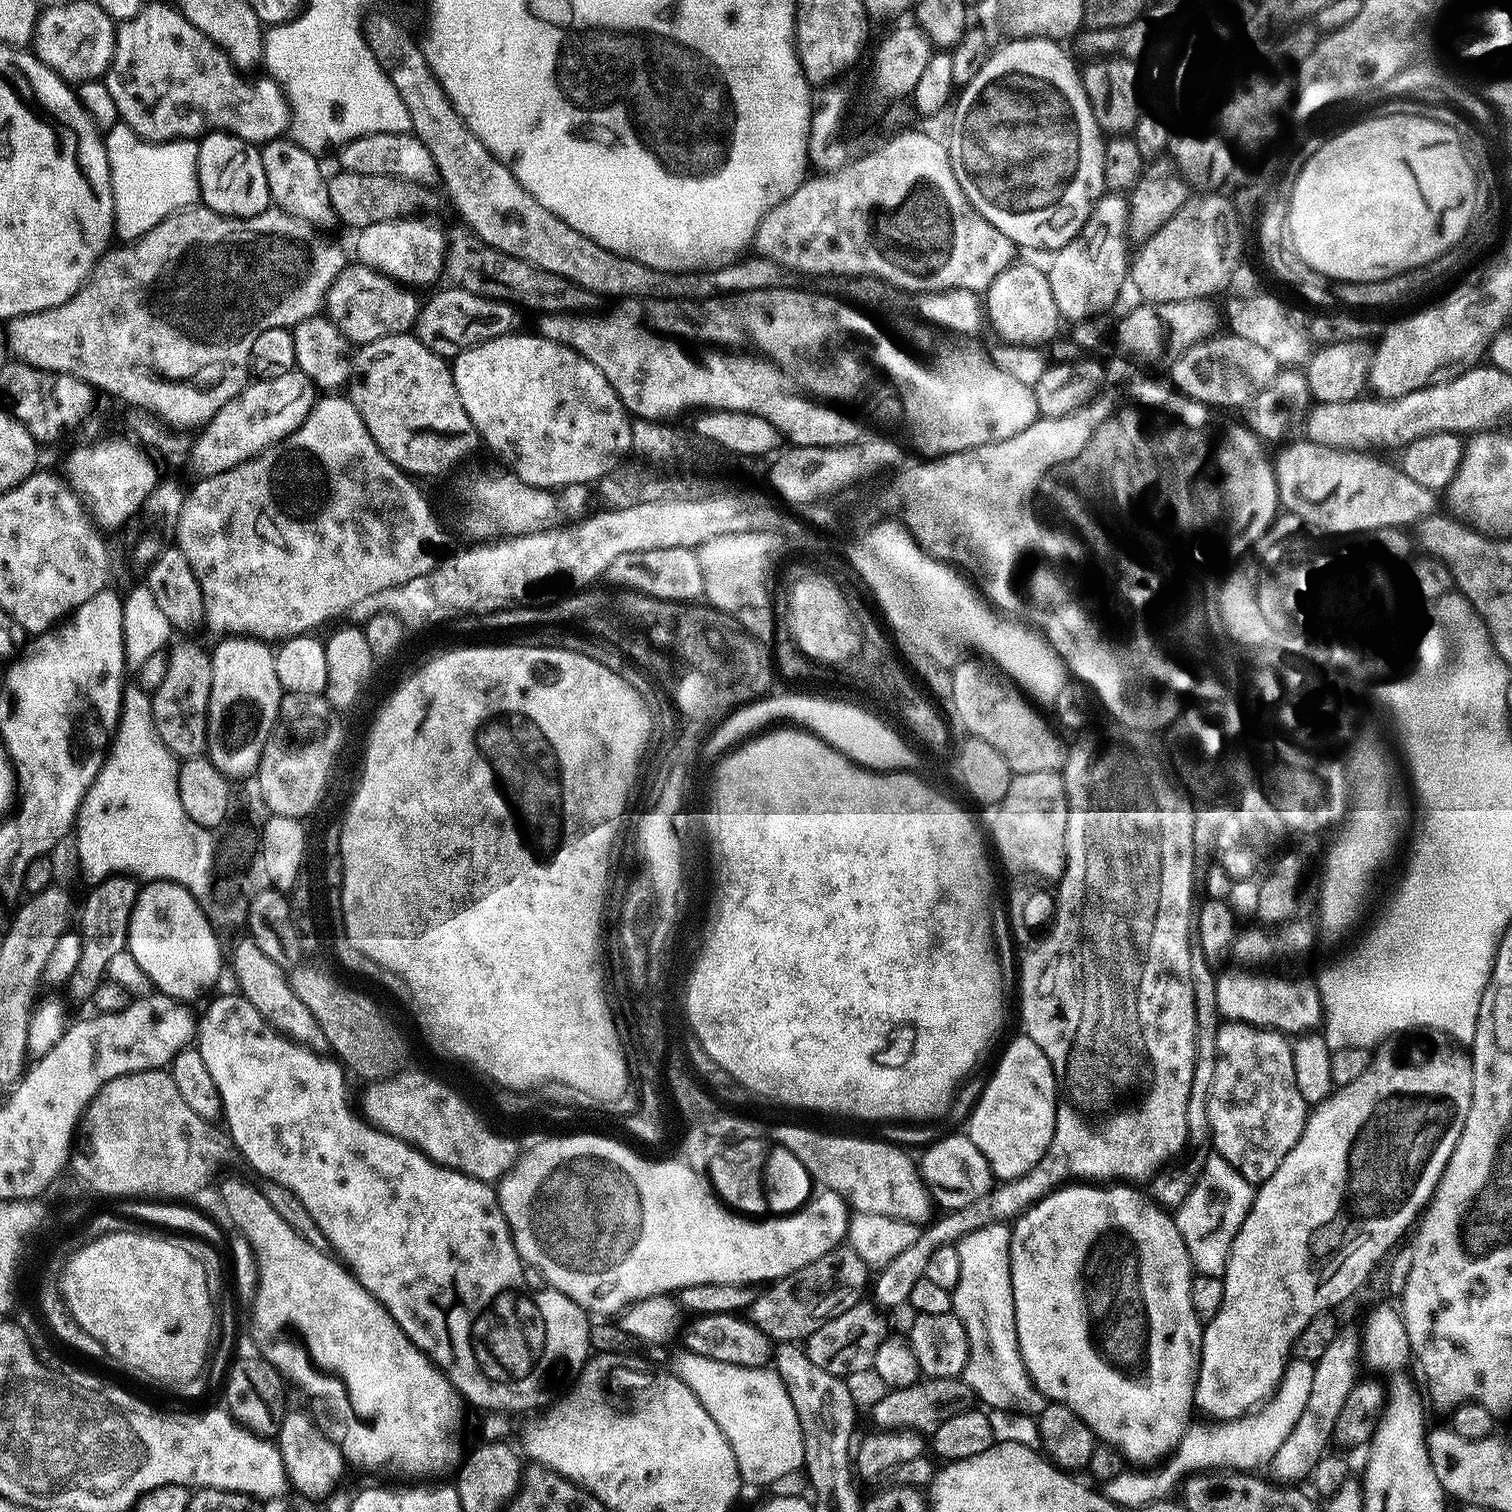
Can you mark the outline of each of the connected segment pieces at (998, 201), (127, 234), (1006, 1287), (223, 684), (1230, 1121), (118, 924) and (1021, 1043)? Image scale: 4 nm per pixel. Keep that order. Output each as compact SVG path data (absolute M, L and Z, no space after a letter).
M1021 36L1009 39L1007 42L1009 44L1002 45L996 53L993 51L985 59L978 74L974 74L974 78L970 78L968 85L959 89L958 95L955 97L954 107L951 109L951 112L953 111L952 129L949 130L948 136L946 135L950 166L954 166L954 178L958 178L958 186L962 186L966 198L970 198L970 202L976 207L978 214L982 214L982 218L986 218L986 222L998 226L998 230L1002 230L1002 234L1006 234L1006 238L1010 238L1021 249L1048 248L1047 250L1055 250L1066 246L1066 242L1070 242L1077 236L1082 230L1086 218L1090 218L1093 203L1105 195L1106 189L1102 174L1105 137L1090 110L1090 102L1086 98L1084 81L1078 71L1078 64L1076 68L1075 62L1068 57L1063 43L1050 40L1046 36Z
M118 122L107 129L104 149L108 155L114 194L114 232L121 241L138 239L170 214L193 207L200 200L196 173L200 146L195 139L144 140L130 125Z
M1007 1223L982 1226L963 1236L957 1244L960 1273L956 1287L951 1289L952 1312L962 1322L968 1339L968 1367L962 1373L962 1380L972 1387L972 1392L981 1400L981 1405L989 1409L1016 1411L1022 1415L1039 1417L1040 1412L1050 1402L1038 1391L1030 1374L1024 1369L1024 1359L1018 1346L1018 1330L1014 1318L1014 1290L1010 1270L1010 1242L1012 1230Z
M228 634L216 644L216 649L211 649L210 655L212 657L212 677L210 678L210 706L208 707L208 746L206 755L212 761L214 766L218 766L218 770L224 776L235 778L235 776L251 777L255 773L256 767L260 765L262 758L262 750L266 746L268 736L272 732L272 727L280 718L280 698L282 689L278 682L278 670L274 670L274 662L276 661L276 654L271 643L265 642L254 636L246 636L243 634Z
M1238 1020L1221 1023L1218 1034L1218 1058L1214 1066L1212 1096L1208 1100L1212 1146L1219 1159L1230 1162L1249 1186L1259 1186L1278 1170L1278 1166L1290 1154L1298 1142L1308 1121L1310 1105L1302 1098L1298 1078L1294 1072L1293 1041L1285 1033L1271 1028L1255 1028L1253 1024L1241 1024Z
M121 874L108 876L105 880L93 883L88 889L88 897L80 908L78 925L82 950L74 972L66 981L69 994L76 1000L83 996L84 999L91 997L93 990L105 979L110 958L127 949L131 912L139 898L141 885L133 877Z
M1017 1034L1005 1046L992 1077L987 1077L983 1092L966 1120L967 1136L974 1142L974 1146L978 1146L978 1150L982 1150L997 1181L1013 1180L1038 1166L1050 1146L1050 1138L1054 1138L1057 1103L1058 1085L1052 1064L1033 1040L1023 1034Z

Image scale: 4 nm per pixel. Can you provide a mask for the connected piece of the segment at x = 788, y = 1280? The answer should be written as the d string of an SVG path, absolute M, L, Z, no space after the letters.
M835 1248L797 1272L771 1281L763 1290L757 1291L754 1302L746 1309L746 1319L773 1342L803 1342L818 1330L818 1326L861 1303L863 1296L860 1295L870 1284L868 1275L868 1263L858 1258L852 1248Z

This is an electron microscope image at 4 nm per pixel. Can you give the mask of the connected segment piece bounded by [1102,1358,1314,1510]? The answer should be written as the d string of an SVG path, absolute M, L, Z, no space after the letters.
M1289 1359L1284 1376L1270 1400L1265 1400L1259 1408L1236 1420L1204 1422L1208 1424L1189 1423L1180 1440L1180 1447L1175 1449L1174 1455L1167 1463L1155 1470L1145 1471L1148 1472L1145 1476L1140 1470L1125 1470L1118 1473L1113 1480L1103 1481L1102 1491L1105 1498L1119 1504L1121 1509L1138 1510L1154 1500L1169 1499L1177 1491L1181 1481L1193 1472L1209 1470L1252 1472L1263 1469L1274 1458L1278 1446L1286 1442L1286 1434L1294 1430L1294 1422L1298 1422L1298 1417L1306 1407L1306 1402L1310 1398L1310 1386L1313 1383L1313 1361Z

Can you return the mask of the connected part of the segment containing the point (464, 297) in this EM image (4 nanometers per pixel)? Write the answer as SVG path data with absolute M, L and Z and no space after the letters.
M447 287L421 303L414 325L414 335L439 356L454 358L483 340L511 336L519 329L516 327L520 324L520 316L515 303L474 294L465 288Z

